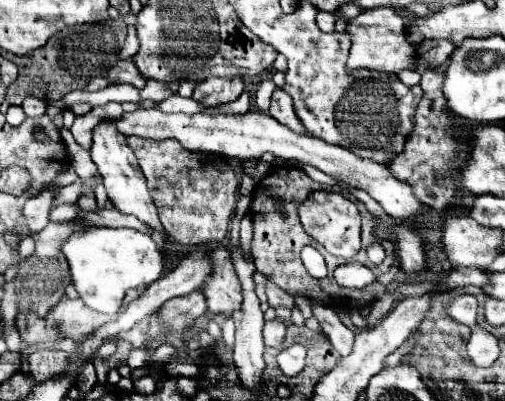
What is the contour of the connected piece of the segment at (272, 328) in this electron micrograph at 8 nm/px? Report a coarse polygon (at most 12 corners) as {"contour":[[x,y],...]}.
{"contour":[[267,321],[263,339],[267,347],[281,347],[283,321]]}

